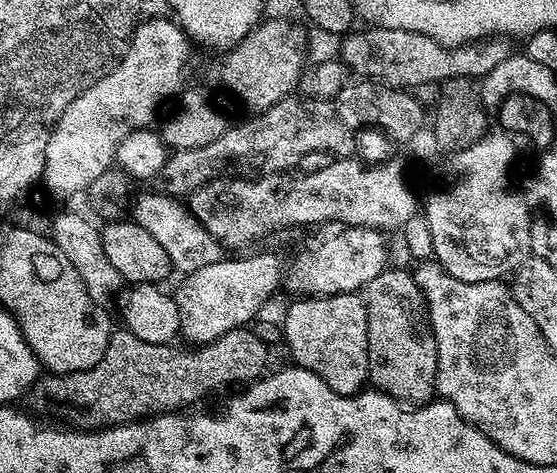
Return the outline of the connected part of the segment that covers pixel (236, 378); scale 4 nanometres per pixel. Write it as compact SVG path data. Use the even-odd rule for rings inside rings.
M250 327L233 329L207 345L177 349L177 344L174 343L165 345L146 343L143 339L138 339L129 328L122 330L119 328L112 333L107 351L104 352L100 363L96 363L90 370L82 370L79 373L51 376L49 378L51 381L46 386L45 384L41 386L42 393L48 400L55 401L58 405L67 405L74 412L75 419L79 421L77 424L87 430L125 425L147 417L157 417L159 413L186 411L197 406L194 404L201 397L206 397L209 393L224 388L225 385L242 387L258 380L267 372L266 364L270 361L270 353L266 350L265 343L252 330Z

